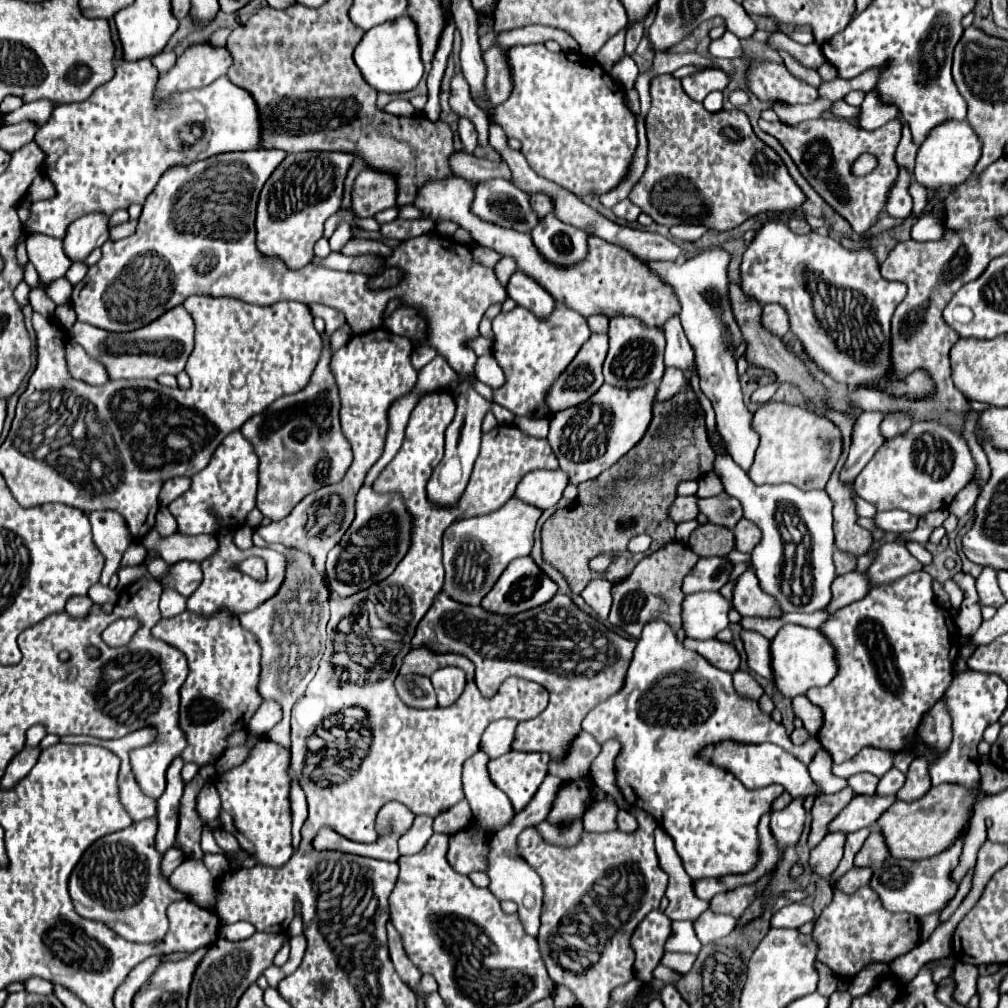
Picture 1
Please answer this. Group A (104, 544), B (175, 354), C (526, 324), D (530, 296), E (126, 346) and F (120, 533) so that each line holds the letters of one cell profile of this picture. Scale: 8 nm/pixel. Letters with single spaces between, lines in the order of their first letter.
A F
B E
C
D

